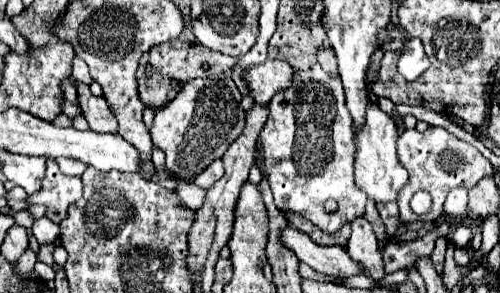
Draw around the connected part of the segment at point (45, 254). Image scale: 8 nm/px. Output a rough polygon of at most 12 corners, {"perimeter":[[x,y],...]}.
{"perimeter":[[54,244],[40,246],[37,261],[58,268],[53,259]]}

